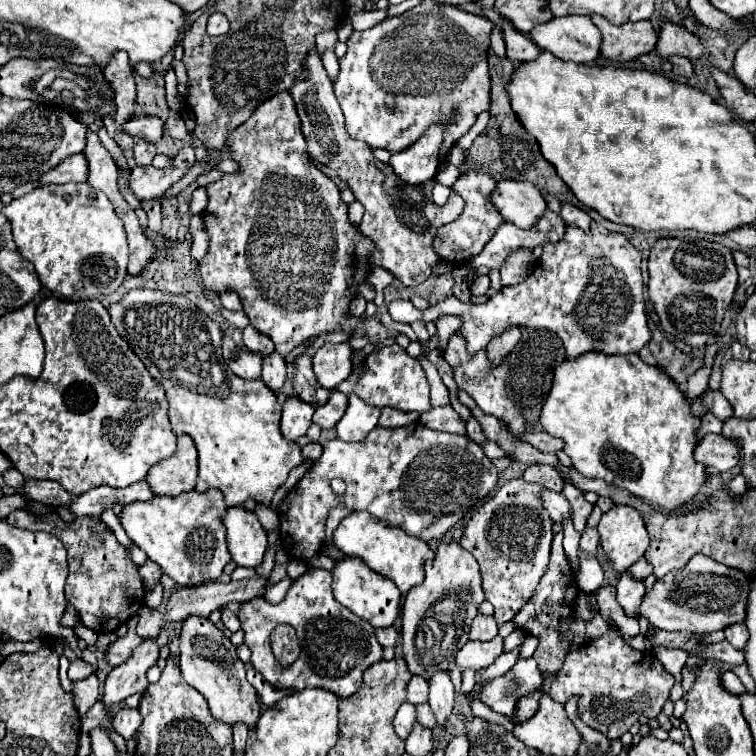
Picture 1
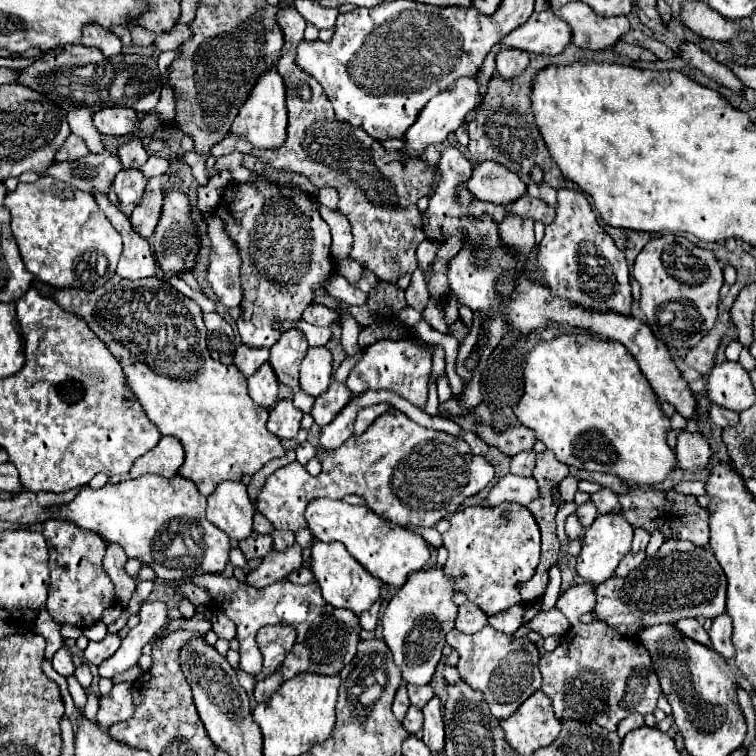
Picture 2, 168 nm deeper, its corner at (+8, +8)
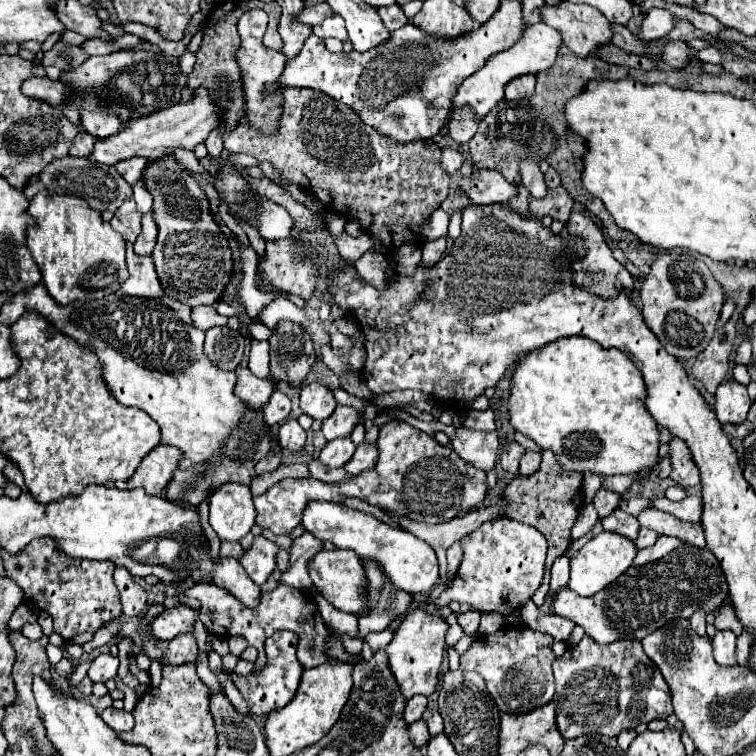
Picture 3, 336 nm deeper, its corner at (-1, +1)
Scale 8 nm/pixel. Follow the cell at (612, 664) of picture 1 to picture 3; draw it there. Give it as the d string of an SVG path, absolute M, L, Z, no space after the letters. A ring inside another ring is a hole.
M583 637L579 645L569 647L563 657L557 657L553 663L553 675L555 675L555 719L557 729L565 739L575 739L581 735L607 735L617 737L623 729L635 729L639 723L649 723L653 719L667 719L673 713L671 705L671 691L661 675L657 671L657 665L643 653L639 641L615 641L609 645L599 645L589 637Z

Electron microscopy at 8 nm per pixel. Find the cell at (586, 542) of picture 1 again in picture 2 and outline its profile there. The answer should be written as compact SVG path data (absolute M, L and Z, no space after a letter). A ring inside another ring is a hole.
M586 502L586 504L582 504L582 506L576 508L576 514L578 514L580 524L584 528L588 528L594 522L594 518L596 518L596 506L592 502Z

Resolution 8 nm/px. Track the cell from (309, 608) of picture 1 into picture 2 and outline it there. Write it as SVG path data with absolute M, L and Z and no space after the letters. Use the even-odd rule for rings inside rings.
M222 574L194 576L192 582L200 588L206 588L212 596L212 606L222 610L236 624L236 640L240 642L240 668L248 674L260 676L262 654L256 643L256 634L260 626L268 624L290 624L298 634L292 652L286 656L282 672L276 674L276 686L280 686L282 680L304 672L336 676L356 654L362 632L358 616L348 610L332 608L332 604L322 598L320 586L316 582L300 586L288 580L280 580L268 588L252 588L240 584L236 578L226 578Z

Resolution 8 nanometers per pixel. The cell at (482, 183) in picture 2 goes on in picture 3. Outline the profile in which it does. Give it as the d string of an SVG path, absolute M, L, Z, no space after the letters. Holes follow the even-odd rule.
M493 169L473 171L471 175L461 177L457 189L469 197L471 205L507 203L517 193L517 185L511 185L499 171Z

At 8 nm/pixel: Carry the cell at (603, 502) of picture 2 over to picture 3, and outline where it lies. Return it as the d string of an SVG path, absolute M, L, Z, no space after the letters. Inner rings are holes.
M615 509L611 515L607 515L605 519L601 519L601 523L603 523L605 531L623 535L623 537L627 537L631 541L637 539L637 531L639 531L637 517L631 517L625 511L621 511L621 509Z

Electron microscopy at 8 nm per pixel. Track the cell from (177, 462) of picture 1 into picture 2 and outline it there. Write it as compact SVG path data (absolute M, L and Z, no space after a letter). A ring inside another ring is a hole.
M162 436L162 440L150 452L146 452L134 462L130 478L138 478L148 472L174 478L182 464L184 464L184 450L180 440L176 440L174 436Z

